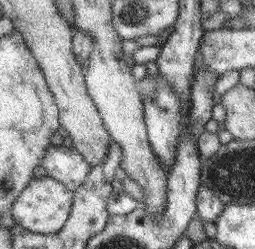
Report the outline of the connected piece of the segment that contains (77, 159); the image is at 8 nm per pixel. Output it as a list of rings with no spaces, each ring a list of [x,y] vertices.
[[[50,145],[41,166],[47,176],[55,178],[72,193],[80,188],[88,178],[91,166],[88,161],[74,147]]]

